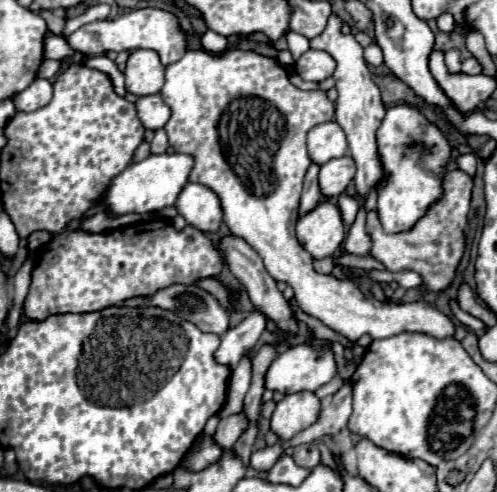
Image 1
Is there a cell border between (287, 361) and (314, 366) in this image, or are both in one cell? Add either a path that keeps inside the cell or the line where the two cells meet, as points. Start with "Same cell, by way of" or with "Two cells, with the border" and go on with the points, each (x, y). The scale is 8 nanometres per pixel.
Same cell, by way of (303, 364)

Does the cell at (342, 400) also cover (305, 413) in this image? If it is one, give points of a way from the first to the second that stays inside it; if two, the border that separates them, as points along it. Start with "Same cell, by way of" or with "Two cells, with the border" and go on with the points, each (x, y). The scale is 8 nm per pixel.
Two cells, with the border (283, 444), (293, 440), (300, 432), (306, 431), (312, 424), (318, 421), (321, 412), (321, 401)

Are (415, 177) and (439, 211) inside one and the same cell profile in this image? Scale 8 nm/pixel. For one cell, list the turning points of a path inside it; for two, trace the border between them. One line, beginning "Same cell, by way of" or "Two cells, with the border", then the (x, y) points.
Two cells, with the border (419, 217), (422, 217), (423, 213), (426, 213), (426, 210), (436, 200), (439, 200), (439, 197), (442, 195), (442, 181)

